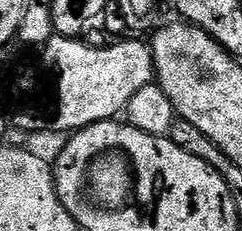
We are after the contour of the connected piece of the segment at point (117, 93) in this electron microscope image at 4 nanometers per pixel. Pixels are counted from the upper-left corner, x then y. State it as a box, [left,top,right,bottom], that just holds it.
[18,35,155,133]

